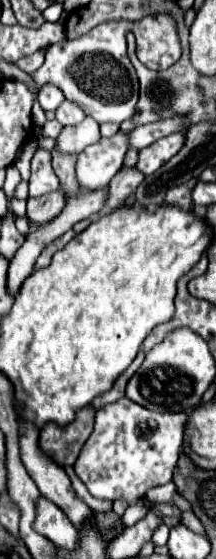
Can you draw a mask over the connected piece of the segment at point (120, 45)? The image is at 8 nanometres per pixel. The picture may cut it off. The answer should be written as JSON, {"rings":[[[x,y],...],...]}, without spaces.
{"rings":[[[107,21],[77,39],[51,45],[45,63],[31,73],[35,87],[41,89],[47,83],[59,87],[67,101],[79,105],[85,115],[93,117],[97,123],[123,123],[131,119],[137,105],[139,81],[127,57],[127,31],[131,31],[131,21]]]}

